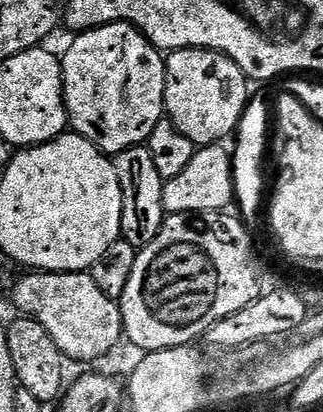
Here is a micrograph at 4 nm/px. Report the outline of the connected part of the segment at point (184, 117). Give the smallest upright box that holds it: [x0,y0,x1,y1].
[165,47,249,148]

